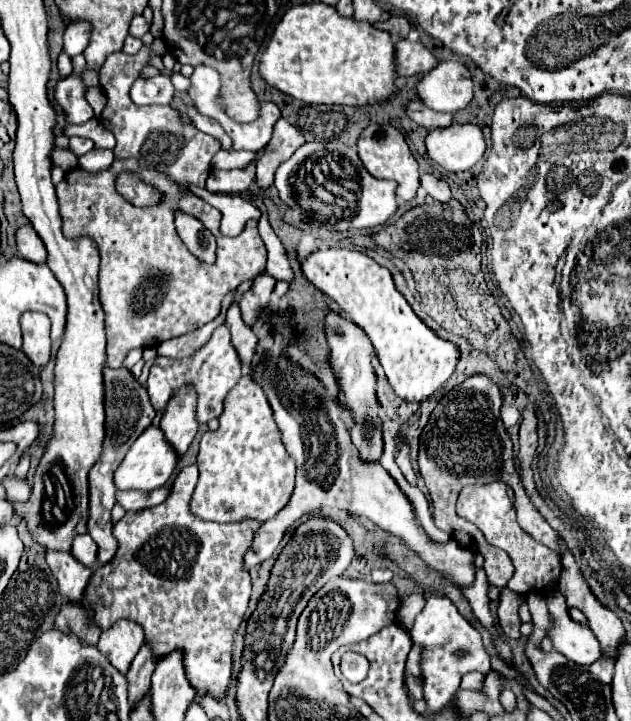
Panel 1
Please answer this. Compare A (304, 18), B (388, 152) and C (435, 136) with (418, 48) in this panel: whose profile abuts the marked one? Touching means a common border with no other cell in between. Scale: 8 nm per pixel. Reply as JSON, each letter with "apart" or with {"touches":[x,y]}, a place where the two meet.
{"A":{"touches":[393,60]},"B":"apart","C":"apart"}

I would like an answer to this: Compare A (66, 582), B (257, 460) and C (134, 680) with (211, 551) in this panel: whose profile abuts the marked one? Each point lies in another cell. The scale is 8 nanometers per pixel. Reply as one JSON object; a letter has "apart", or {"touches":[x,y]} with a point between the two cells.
{"A":{"touches":[86,586]},"B":{"touches":[209,518]},"C":{"touches":[151,650]}}

